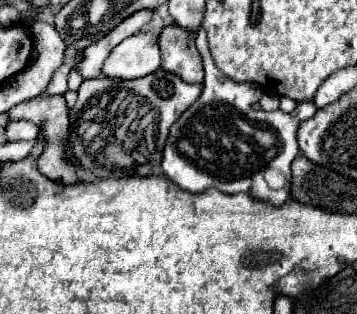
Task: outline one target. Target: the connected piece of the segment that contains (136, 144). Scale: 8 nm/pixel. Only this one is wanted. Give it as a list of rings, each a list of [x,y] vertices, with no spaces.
[[[164,69],[134,81],[112,77],[84,81],[78,87],[76,105],[68,113],[70,147],[78,165],[96,179],[124,179],[132,175],[150,177],[160,173],[162,151],[170,127],[200,97],[200,93],[200,85],[188,85]]]

